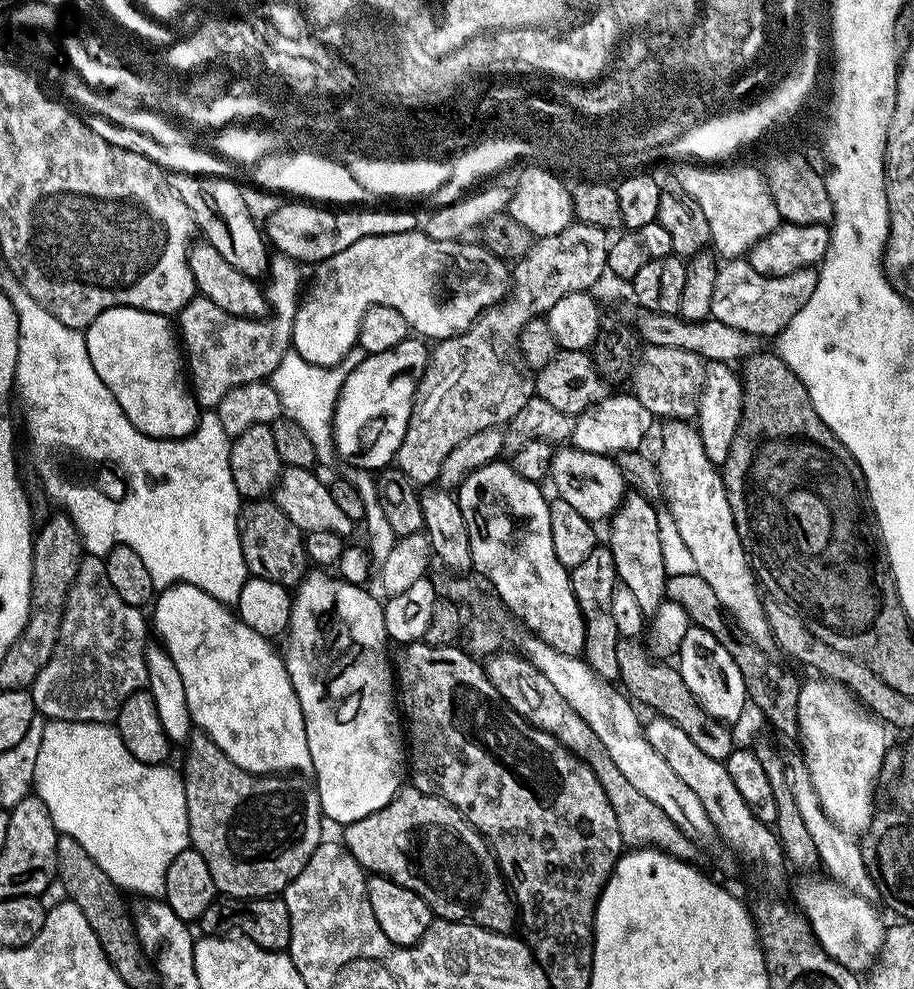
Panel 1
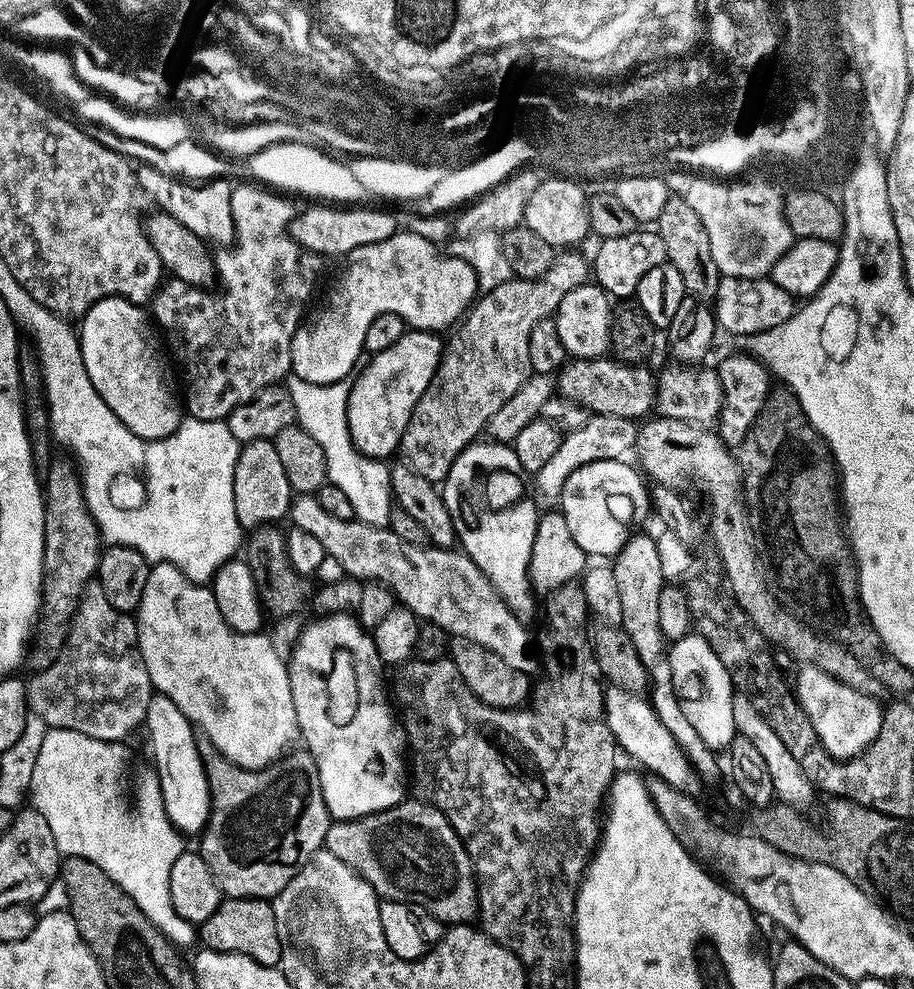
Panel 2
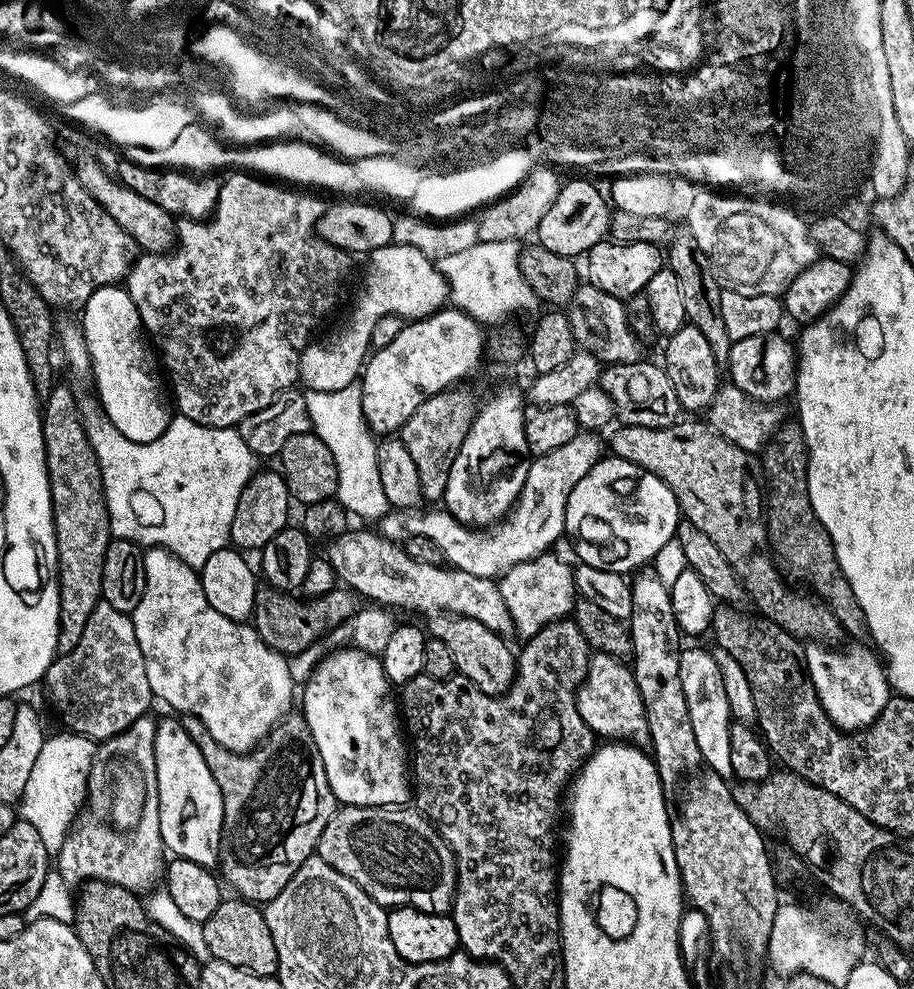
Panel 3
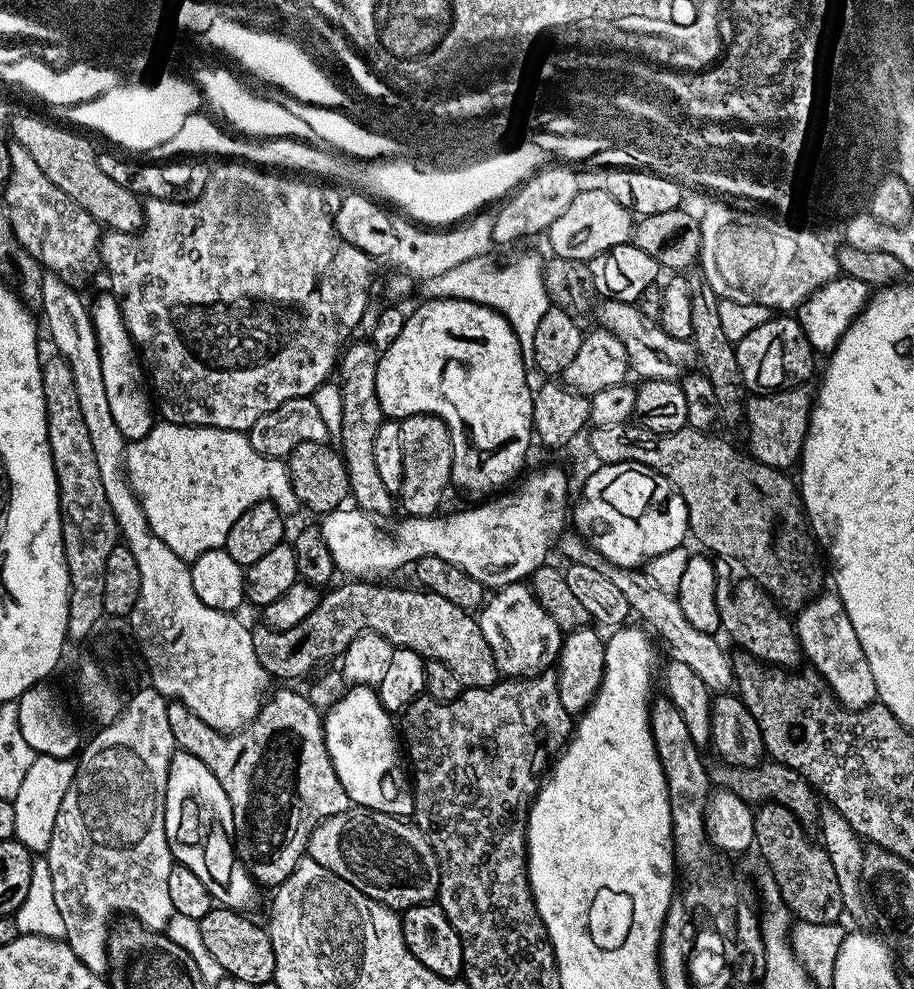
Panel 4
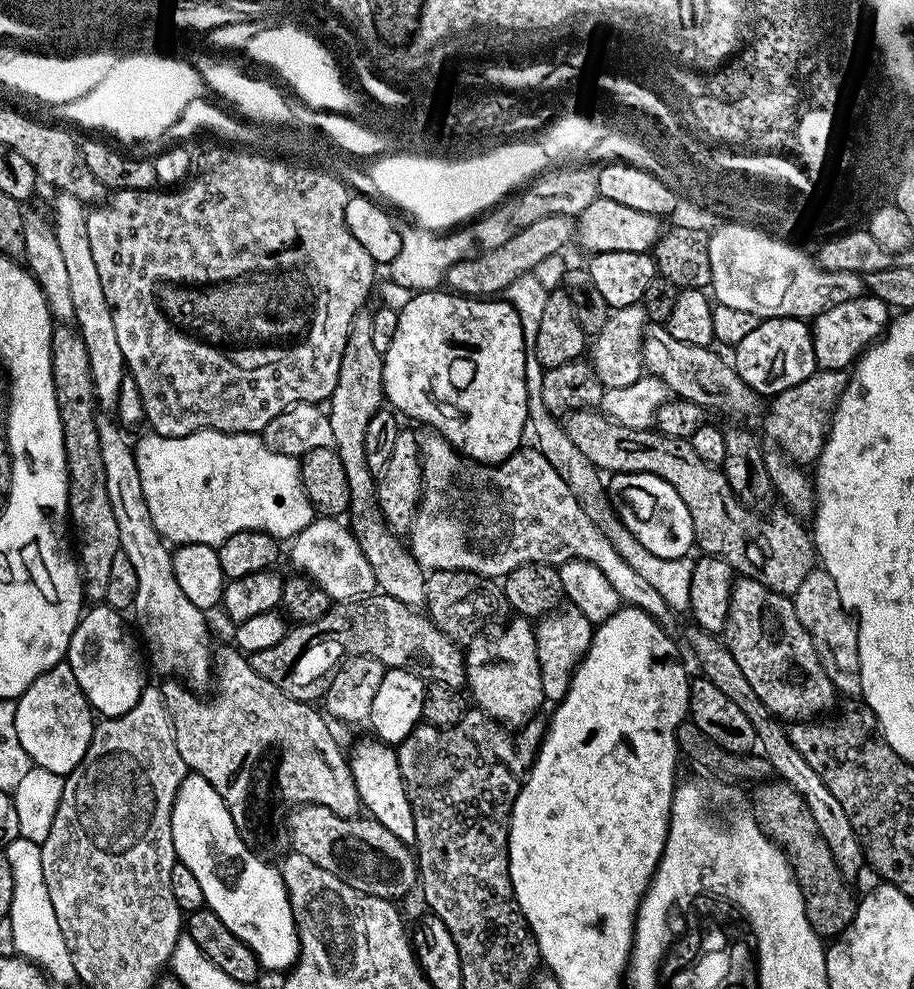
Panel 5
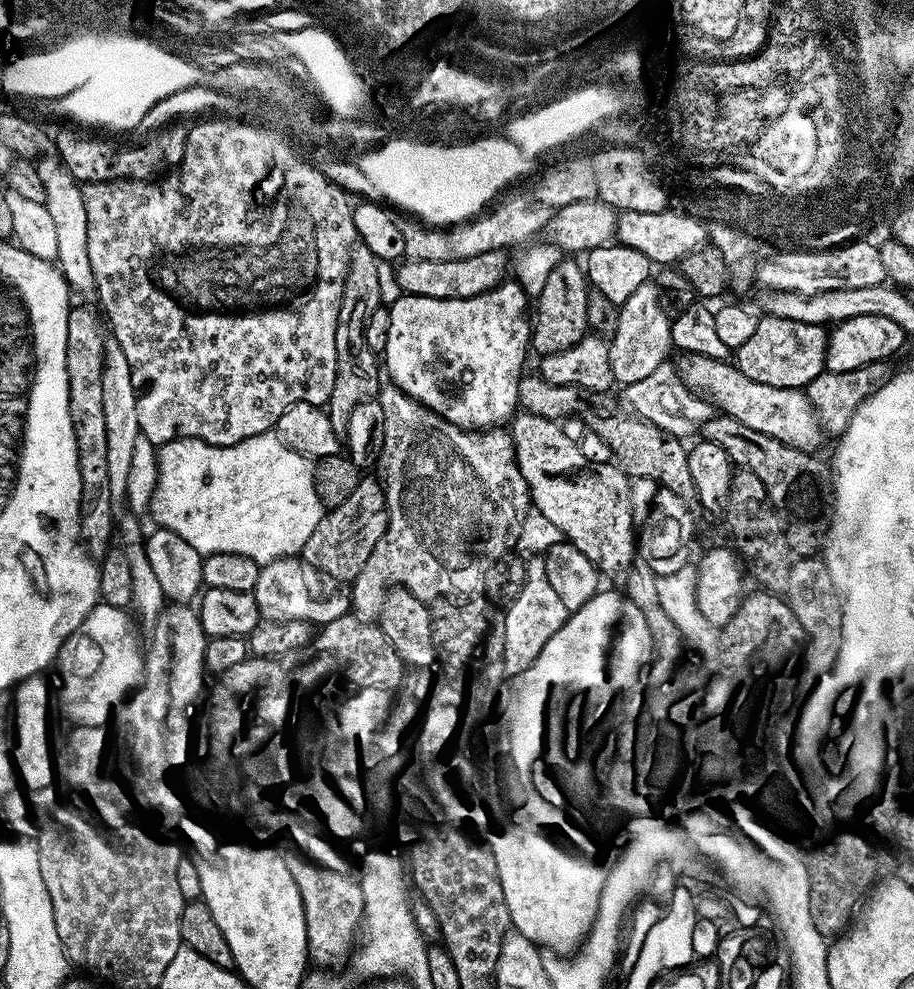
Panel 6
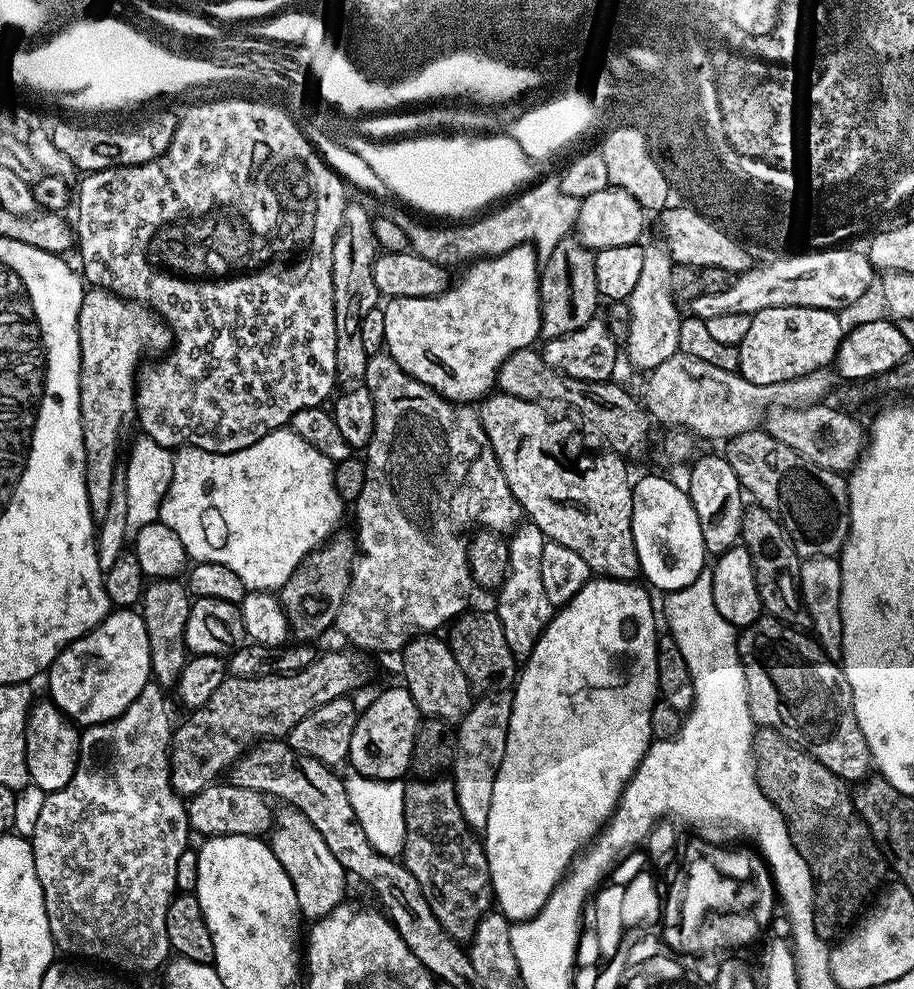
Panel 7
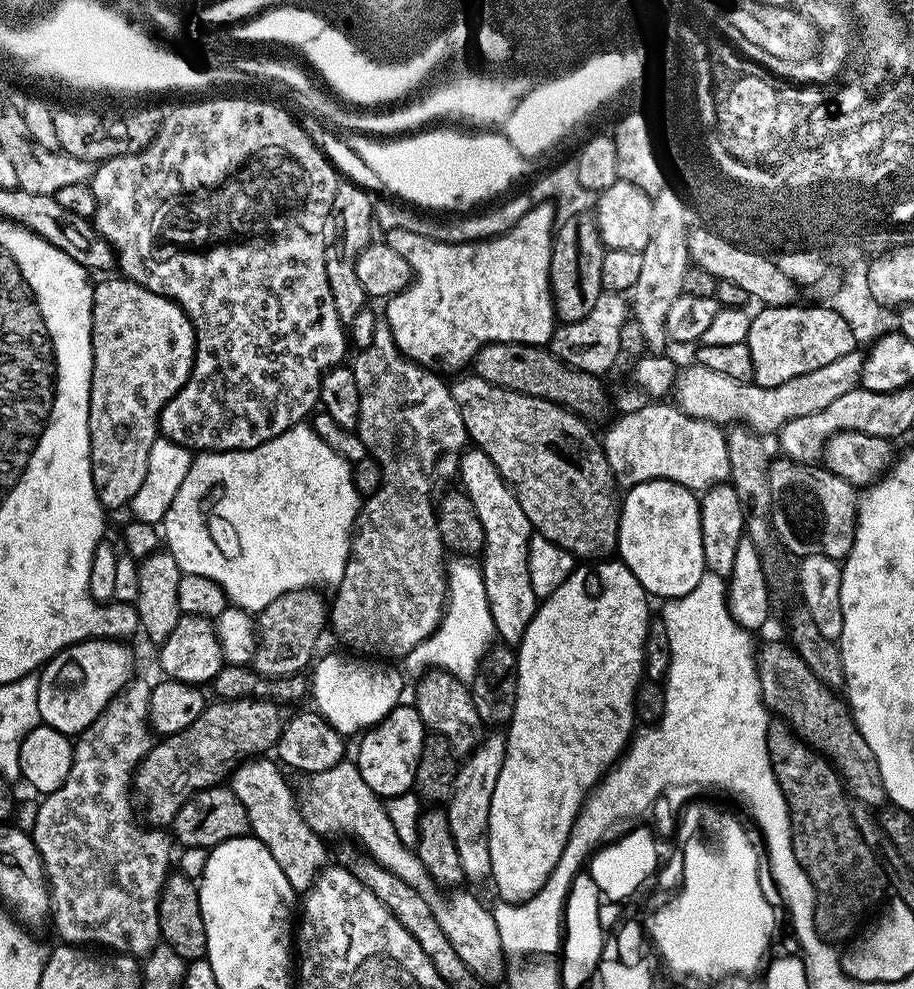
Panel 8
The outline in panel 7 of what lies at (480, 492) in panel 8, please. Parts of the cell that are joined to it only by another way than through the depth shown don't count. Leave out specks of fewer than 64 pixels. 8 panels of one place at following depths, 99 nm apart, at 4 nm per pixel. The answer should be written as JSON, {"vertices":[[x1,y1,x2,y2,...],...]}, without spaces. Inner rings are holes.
{"vertices":[[531,522,521,523,506,540,508,570,504,573,504,583,498,589,500,601,494,608,494,615,502,622,506,634,506,646,510,646,512,657,518,662,528,659,538,638,544,633,544,627,552,621,554,615,554,606,550,598,546,598,540,573,545,543,546,537,542,534,542,530,538,530,538,526]]}

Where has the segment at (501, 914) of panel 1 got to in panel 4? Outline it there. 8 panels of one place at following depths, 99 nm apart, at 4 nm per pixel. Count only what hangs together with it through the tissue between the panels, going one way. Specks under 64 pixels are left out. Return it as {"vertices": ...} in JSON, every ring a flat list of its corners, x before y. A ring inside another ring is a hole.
{"vertices":[[350,806,344,812,327,816,310,834,306,856,318,862,318,866,326,866,326,870,350,882,350,886,362,890,362,894,383,904,388,910,407,910,416,904,427,904,435,901,440,891,440,862,423,832,407,819,371,812,368,808]]}

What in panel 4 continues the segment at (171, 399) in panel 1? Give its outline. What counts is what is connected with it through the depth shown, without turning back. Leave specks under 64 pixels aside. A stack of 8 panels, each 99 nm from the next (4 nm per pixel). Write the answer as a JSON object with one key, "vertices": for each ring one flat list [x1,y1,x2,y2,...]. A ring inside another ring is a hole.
{"vertices":[[105,294,98,297,96,305,93,303,90,311,92,325,98,338,102,382,106,382,106,399,110,402,110,414,114,414,114,423,117,424,118,430,122,430,125,441,140,440,152,429,154,404,146,387,146,372,138,359,138,349,132,342,131,334,126,330,120,313,120,303,116,301,115,296]]}

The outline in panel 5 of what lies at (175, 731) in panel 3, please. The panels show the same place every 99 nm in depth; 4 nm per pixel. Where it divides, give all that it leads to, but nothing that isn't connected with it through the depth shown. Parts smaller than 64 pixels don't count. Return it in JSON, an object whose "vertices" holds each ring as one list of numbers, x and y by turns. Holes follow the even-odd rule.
{"vertices":[[188,774,178,786,172,807,172,837,177,861,190,866,202,885,206,907,222,918,230,934,238,934,250,946,261,969,280,973,291,969,300,952,300,939,280,869,271,868,262,857,252,853,255,851,234,826,226,802,222,802,218,790,206,778]]}

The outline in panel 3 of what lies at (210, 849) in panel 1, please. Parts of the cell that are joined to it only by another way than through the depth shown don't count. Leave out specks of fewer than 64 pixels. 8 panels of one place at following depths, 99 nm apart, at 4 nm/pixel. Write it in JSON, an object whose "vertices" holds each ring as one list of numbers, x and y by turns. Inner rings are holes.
{"vertices":[[289,714,251,752,231,752,214,742,198,717,184,716,183,721,186,734,202,750,202,758,206,758,222,794,224,833,220,839,219,875,243,899,270,901,313,856,326,822,338,807,318,746,314,746,314,734,310,734,303,715]]}

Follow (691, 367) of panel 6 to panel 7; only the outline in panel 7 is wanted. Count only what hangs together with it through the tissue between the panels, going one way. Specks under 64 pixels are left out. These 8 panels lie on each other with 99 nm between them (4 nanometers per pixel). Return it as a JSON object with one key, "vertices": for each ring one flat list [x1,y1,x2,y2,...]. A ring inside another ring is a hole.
{"vertices":[[828,402,811,404,805,408,776,406,767,413,766,430,778,442,793,448,806,462,822,466,822,470,851,473,860,461,866,447,866,428,859,424,843,407,831,408],[841,408,841,409,840,409]]}

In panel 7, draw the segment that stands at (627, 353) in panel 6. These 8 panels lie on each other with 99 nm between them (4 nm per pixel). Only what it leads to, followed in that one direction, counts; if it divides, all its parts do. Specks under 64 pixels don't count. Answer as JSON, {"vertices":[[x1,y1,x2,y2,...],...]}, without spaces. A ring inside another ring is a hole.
{"vertices":[[656,242,644,248,642,274,638,277,638,286,634,286,632,295,626,301,629,310,629,338,626,350,629,362,636,368,657,368,662,366,662,362,666,362,666,358,675,356,680,351,678,330,682,313,670,290,670,274,673,267,674,261,663,243]]}

